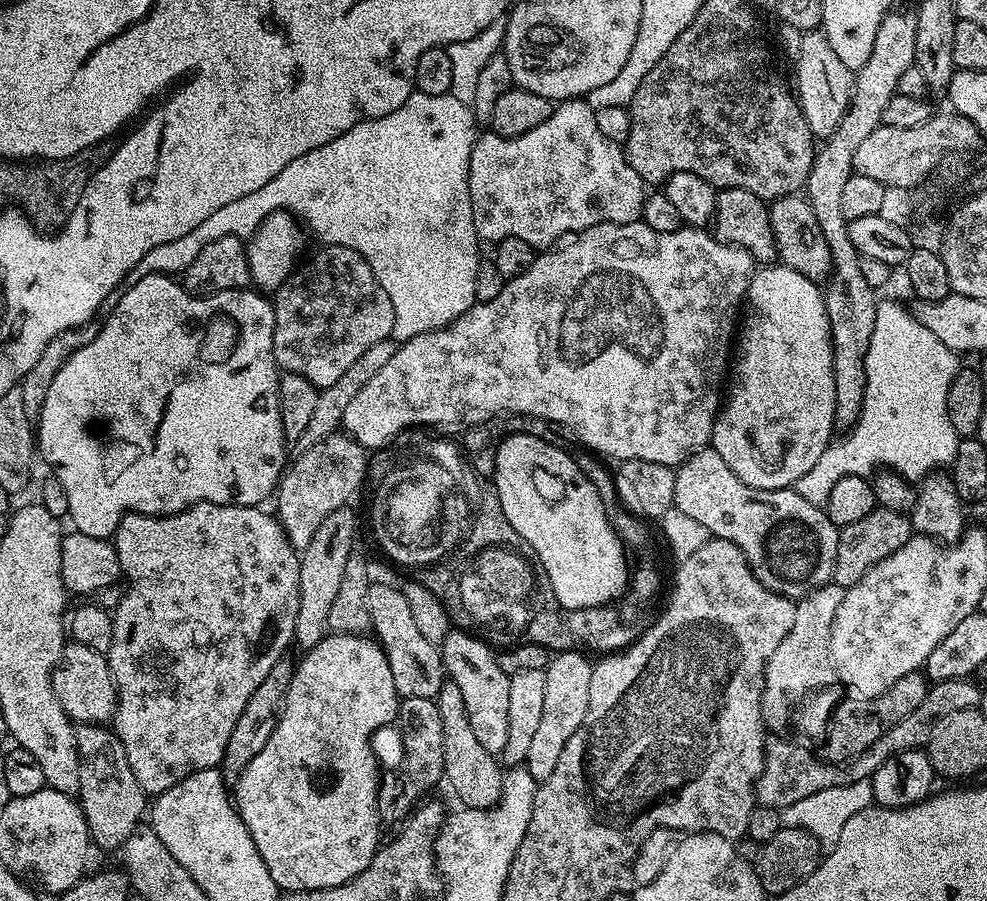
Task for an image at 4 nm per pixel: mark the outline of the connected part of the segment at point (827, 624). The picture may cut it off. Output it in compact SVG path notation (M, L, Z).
M834 583L823 584L809 596L796 601L794 627L774 650L771 660L766 662L764 671L764 723L777 733L787 733L788 723L792 720L792 711L803 696L812 694L812 684L818 682L821 690L828 684L837 683L836 671L830 658L830 630L834 626L834 616L846 589Z

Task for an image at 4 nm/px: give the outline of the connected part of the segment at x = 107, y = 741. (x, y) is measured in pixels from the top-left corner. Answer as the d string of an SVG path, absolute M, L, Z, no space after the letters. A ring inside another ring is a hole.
M82 724L76 728L76 745L80 755L80 791L78 808L82 820L92 831L92 840L100 848L123 849L126 838L141 827L146 793L138 786L134 770L126 758L126 750L115 731L98 724Z

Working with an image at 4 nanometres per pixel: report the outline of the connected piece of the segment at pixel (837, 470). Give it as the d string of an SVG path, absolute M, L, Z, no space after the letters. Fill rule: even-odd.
M881 299L876 306L874 334L870 334L870 350L866 350L866 396L862 398L862 410L855 424L841 435L844 437L841 440L840 437L833 439L822 458L814 462L814 467L806 470L802 478L798 478L794 491L802 494L806 502L824 506L830 498L830 490L834 490L834 482L838 482L840 478L871 477L881 470L887 470L906 481L920 482L937 470L947 469L961 439L950 423L948 413L950 382L954 382L956 373L962 367L960 360L957 353L938 342L938 334L926 330L926 326L918 322L915 311L908 309L907 312L894 301Z

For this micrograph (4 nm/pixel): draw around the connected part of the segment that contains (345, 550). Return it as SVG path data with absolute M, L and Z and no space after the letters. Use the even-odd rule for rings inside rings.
M345 506L334 510L322 526L310 538L310 546L303 549L300 556L300 581L298 582L298 618L294 618L294 644L300 647L300 650L313 648L315 644L323 640L328 628L328 619L330 618L330 605L334 603L334 597L338 594L342 583L342 574L346 570L346 558L353 555L352 539L356 536L356 516L351 512L351 507Z

